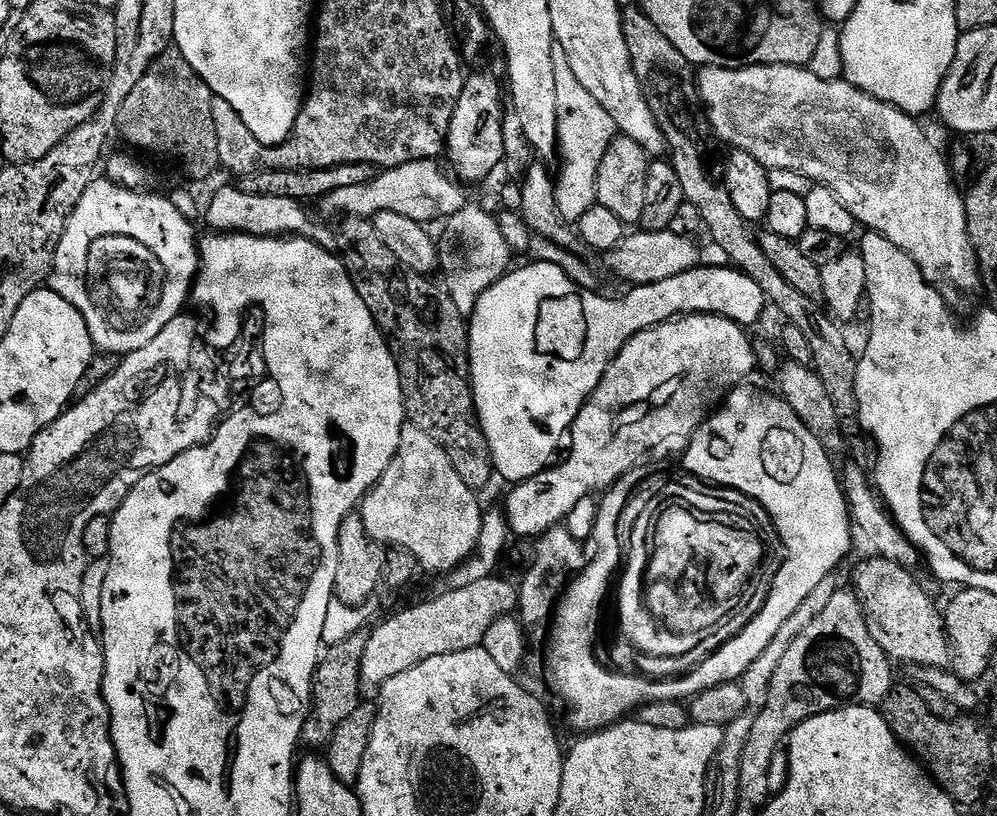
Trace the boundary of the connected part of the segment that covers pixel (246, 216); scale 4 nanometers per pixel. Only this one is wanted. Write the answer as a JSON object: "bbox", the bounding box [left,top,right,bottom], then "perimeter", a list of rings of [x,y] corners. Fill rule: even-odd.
{"bbox":[208,187,336,252],"perimeter":[[[239,187],[220,188],[212,205],[208,208],[209,229],[220,234],[243,234],[245,236],[301,236],[313,240],[322,250],[336,252],[336,233],[331,227],[319,224],[305,205],[290,198],[262,198],[254,194],[246,194]]]}

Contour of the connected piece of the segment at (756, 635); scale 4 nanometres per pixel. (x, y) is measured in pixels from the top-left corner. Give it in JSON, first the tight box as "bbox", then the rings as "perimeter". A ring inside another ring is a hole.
{"bbox":[548,387,853,733],"perimeter":[[[748,387],[733,388],[719,407],[692,433],[692,445],[684,448],[682,455],[688,460],[688,468],[696,471],[696,476],[664,476],[664,472],[657,472],[650,478],[638,479],[640,481],[629,492],[629,481],[622,479],[607,489],[599,501],[596,525],[590,539],[590,559],[563,593],[558,604],[560,617],[551,621],[552,637],[548,640],[548,676],[552,679],[553,690],[564,699],[568,707],[568,720],[577,728],[577,733],[597,732],[600,728],[618,724],[629,714],[635,713],[641,704],[659,700],[684,702],[707,688],[739,681],[754,658],[758,658],[758,654],[762,654],[762,650],[774,642],[774,634],[778,634],[782,622],[786,622],[786,618],[790,618],[790,614],[802,606],[810,590],[814,590],[818,582],[833,575],[837,571],[836,567],[843,562],[844,555],[853,551],[852,520],[837,465],[832,465],[833,457],[779,395],[771,396],[760,388]],[[655,580],[657,616],[648,609],[648,600],[644,597],[644,587]],[[600,632],[608,636],[608,640],[600,640]]]}

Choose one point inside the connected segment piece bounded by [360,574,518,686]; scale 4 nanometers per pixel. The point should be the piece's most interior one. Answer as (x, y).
(455, 621)

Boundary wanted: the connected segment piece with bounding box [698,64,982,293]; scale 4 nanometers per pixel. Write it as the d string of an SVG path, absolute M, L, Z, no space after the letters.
M759 64L753 68L701 67L698 72L698 96L699 92L700 100L704 103L704 112L708 115L709 126L716 131L716 136L722 143L729 144L727 146L729 149L750 154L769 170L781 168L784 172L797 172L798 175L812 180L808 182L815 182L817 185L829 188L842 202L842 206L846 206L846 210L850 210L850 214L856 220L857 225L863 226L867 231L882 234L887 240L894 242L894 246L898 246L903 252L910 254L910 258L914 258L914 262L921 268L925 276L929 278L945 276L950 283L957 284L964 292L979 293L981 291L980 267L976 261L976 255L972 249L970 234L966 226L964 196L961 189L959 192L952 185L954 173L946 156L944 160L943 154L932 145L931 138L916 125L919 123L913 117L906 115L902 110L898 110L893 104L883 104L881 100L876 100L870 94L858 90L843 78L823 80L815 76L813 72L808 71L807 67L804 66L795 68L794 66L782 66L781 64Z

